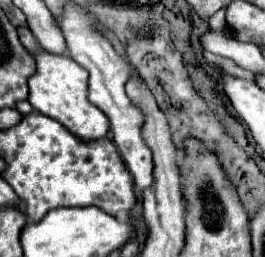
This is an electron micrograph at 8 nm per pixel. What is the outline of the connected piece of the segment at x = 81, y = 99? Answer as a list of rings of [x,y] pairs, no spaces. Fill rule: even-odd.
[[[21,26],[17,30],[23,46],[35,56],[37,62],[37,74],[33,74],[29,80],[31,106],[37,112],[61,122],[71,134],[75,134],[83,142],[105,138],[109,132],[109,120],[97,106],[87,100],[87,70],[83,70],[83,66],[79,66],[77,62],[71,62],[69,56],[55,56],[47,54],[45,50],[39,50],[39,44],[35,44],[29,28]]]

